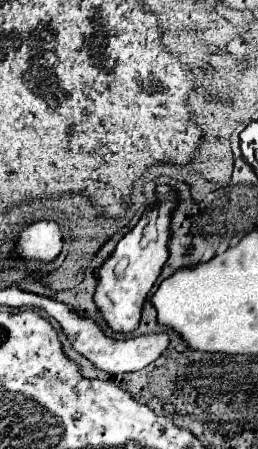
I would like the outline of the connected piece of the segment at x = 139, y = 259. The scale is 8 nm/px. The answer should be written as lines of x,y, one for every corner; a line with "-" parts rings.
146,218
140,220
116,246
116,250
108,256
108,260
98,268
98,282
96,282
96,292
94,292
94,304
100,308
100,314
104,316
106,324
120,334
130,334
136,330
142,314
142,304
154,286
166,258
168,258
168,226
166,218
160,220
160,236
150,242
148,246
140,246
142,238
142,228
144,228

